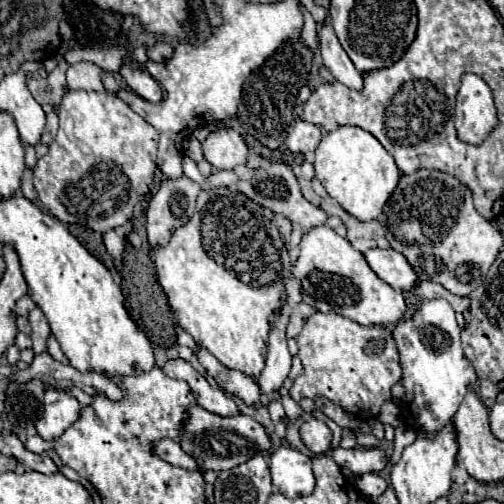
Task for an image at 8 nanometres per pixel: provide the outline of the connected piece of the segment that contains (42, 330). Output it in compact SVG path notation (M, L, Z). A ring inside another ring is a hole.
M35 307L29 313L29 323L33 327L33 335L31 335L31 339L33 339L33 351L35 353L43 353L45 351L45 341L47 341L49 333L51 333L45 313L39 307Z

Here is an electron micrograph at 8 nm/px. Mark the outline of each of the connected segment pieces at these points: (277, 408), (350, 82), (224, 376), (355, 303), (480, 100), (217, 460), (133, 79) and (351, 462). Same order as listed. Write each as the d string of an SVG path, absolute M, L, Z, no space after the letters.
M273 399L273 401L269 403L269 415L271 415L273 423L285 421L285 411L283 411L283 405L281 405L279 399Z
M327 21L319 25L319 53L323 57L323 65L331 71L331 75L337 81L357 91L363 87L361 73L353 69L353 63L349 61L347 53L343 51L341 43L337 41L337 35L333 33L333 27Z
M197 343L197 359L199 363L205 367L205 371L215 379L215 383L231 393L231 395L237 395L239 399L243 399L247 405L259 409L261 407L261 391L259 391L259 385L255 383L255 379L243 375L241 371L233 371L233 369L227 369L225 365L221 365L203 345Z
M327 225L313 227L303 235L301 253L293 275L301 283L301 295L305 303L323 313L333 311L337 315L343 315L363 327L393 325L405 313L403 293L381 281L371 271L365 257Z
M465 75L465 85L457 93L455 127L459 139L473 145L479 145L497 127L491 89L479 75Z
M191 405L189 415L181 427L181 449L185 449L185 453L189 453L197 461L197 465L203 473L205 471L219 473L219 471L233 469L241 463L245 463L247 459L251 459L253 455L271 449L271 441L269 441L265 429L247 415L221 417L221 415L205 411L199 405Z
M123 65L121 67L121 75L127 83L127 87L137 93L139 97L143 97L145 101L151 103L159 103L163 99L163 91L159 87L159 83L141 67L133 67L133 65Z
M361 447L361 449L341 449L333 451L333 459L339 467L349 467L355 475L379 473L387 467L387 455L381 447Z

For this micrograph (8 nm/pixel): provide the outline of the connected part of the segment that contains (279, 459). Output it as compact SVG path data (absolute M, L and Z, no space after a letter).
M277 447L269 457L269 469L273 477L273 489L285 497L309 495L315 487L311 471L311 457L293 447Z

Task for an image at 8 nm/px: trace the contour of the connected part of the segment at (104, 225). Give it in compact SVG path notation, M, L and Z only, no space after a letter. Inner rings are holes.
M67 91L61 105L59 105L59 131L55 141L49 145L49 153L45 157L41 157L33 169L33 183L35 189L39 193L39 201L43 203L45 211L53 217L57 217L63 223L79 223L85 227L91 227L93 231L105 233L107 229L117 229L121 225L125 225L131 217L133 217L133 209L135 205L141 201L141 197L149 191L149 185L153 183L155 177L155 159L157 159L157 143L159 143L159 133L147 123L143 121L137 113L131 111L131 107L119 99L115 93L95 93L95 91Z

